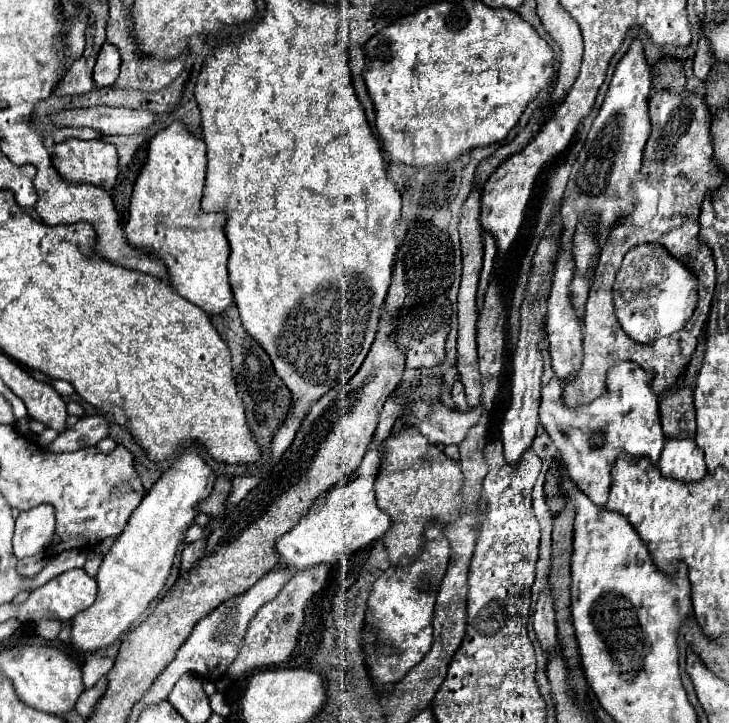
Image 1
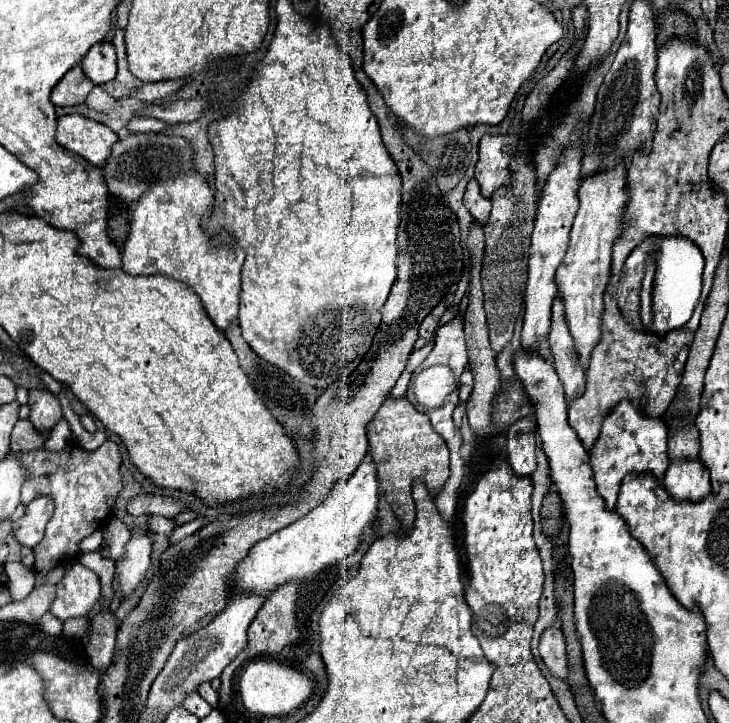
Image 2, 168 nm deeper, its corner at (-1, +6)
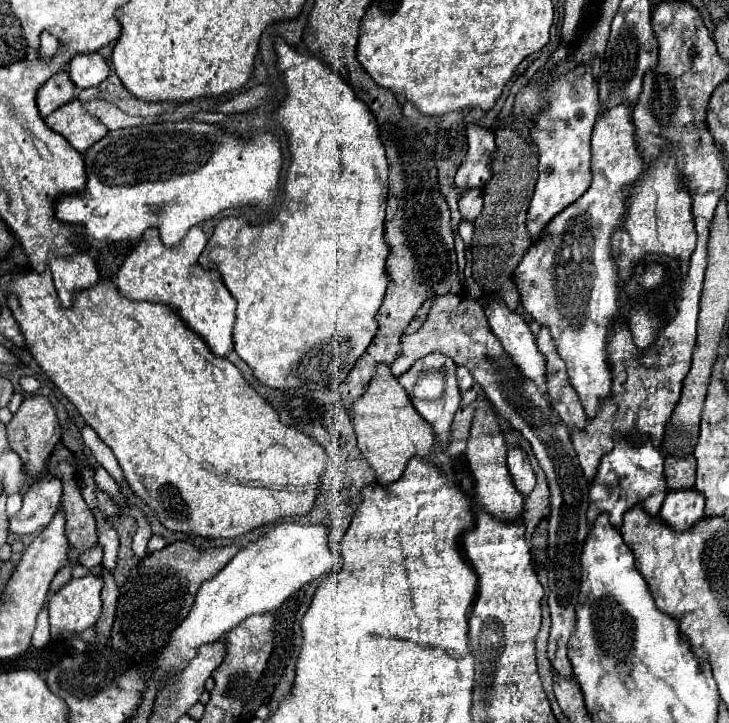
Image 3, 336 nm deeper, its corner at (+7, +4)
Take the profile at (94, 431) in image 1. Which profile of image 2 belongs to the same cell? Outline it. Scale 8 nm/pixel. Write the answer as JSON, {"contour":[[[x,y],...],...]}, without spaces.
{"contour":[[[17,421],[13,427],[13,433],[11,433],[9,455],[41,449],[45,441],[47,441],[47,437],[43,437],[41,433],[35,433],[35,427],[31,425],[31,421]]]}

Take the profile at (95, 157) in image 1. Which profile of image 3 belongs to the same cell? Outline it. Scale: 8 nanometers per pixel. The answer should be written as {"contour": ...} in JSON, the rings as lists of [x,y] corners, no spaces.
{"contour":[[[79,99],[53,111],[45,119],[45,123],[55,133],[63,135],[79,153],[85,153],[89,147],[93,147],[99,139],[107,135],[105,125],[99,119],[87,115]]]}

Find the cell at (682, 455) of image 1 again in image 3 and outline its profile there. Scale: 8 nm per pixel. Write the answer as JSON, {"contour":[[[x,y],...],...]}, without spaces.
{"contour":[[[695,487],[669,489],[661,507],[661,519],[683,531],[703,517],[703,501],[703,493],[699,493]]]}

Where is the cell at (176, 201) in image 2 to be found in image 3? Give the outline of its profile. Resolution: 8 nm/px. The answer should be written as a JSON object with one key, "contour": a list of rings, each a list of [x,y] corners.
{"contour":[[[191,227],[185,235],[183,243],[177,247],[167,247],[159,239],[157,229],[147,229],[139,243],[135,243],[133,251],[117,271],[115,283],[119,291],[129,299],[141,301],[157,301],[171,305],[179,317],[205,339],[209,349],[225,357],[233,347],[233,321],[235,321],[235,297],[227,291],[221,275],[213,269],[203,269],[199,265],[199,255],[207,243],[207,237],[201,227]]]}

